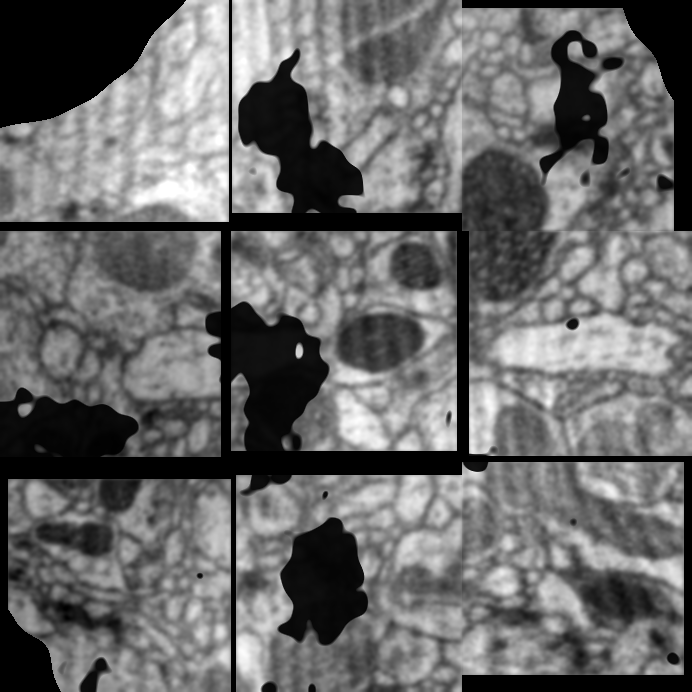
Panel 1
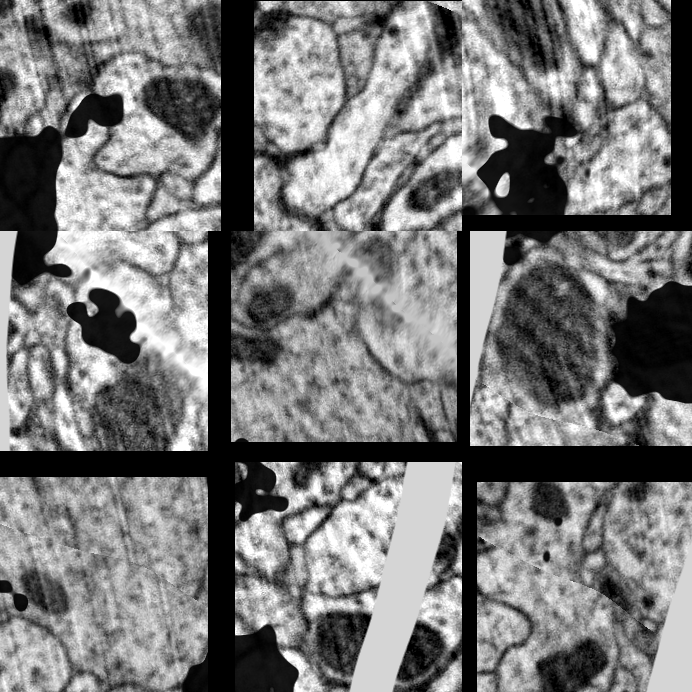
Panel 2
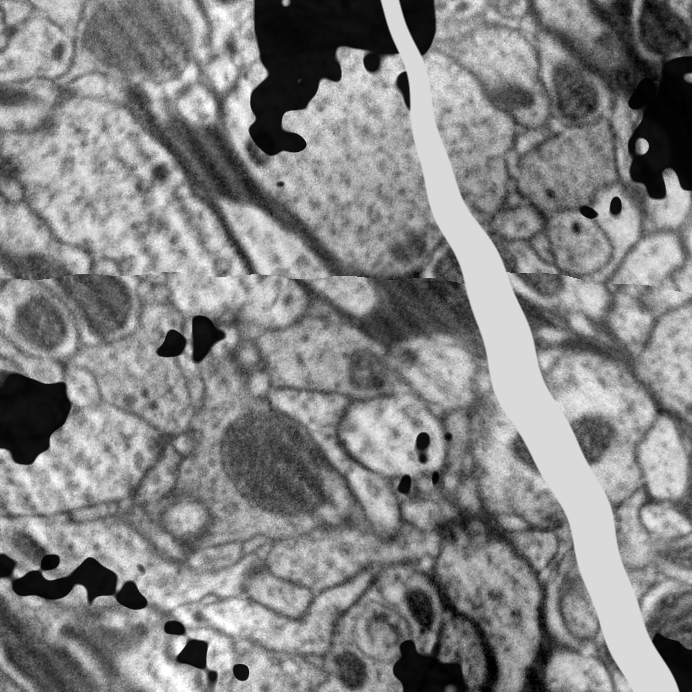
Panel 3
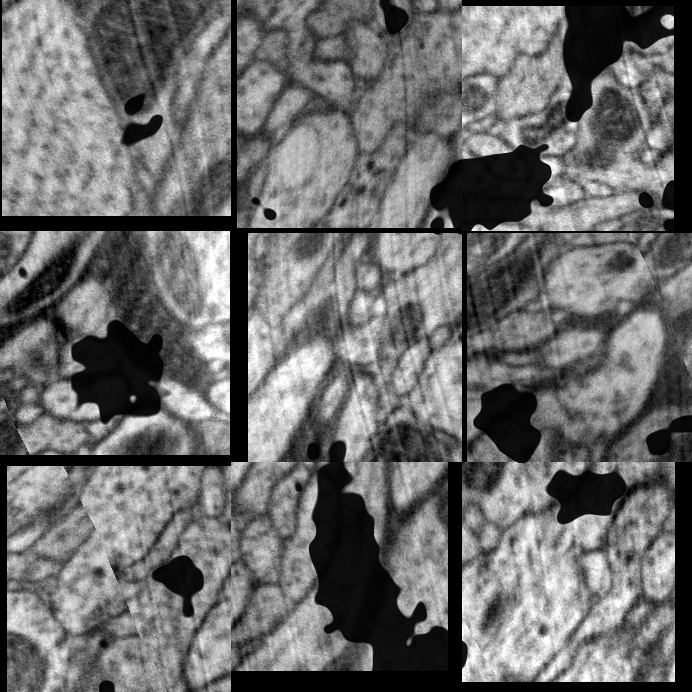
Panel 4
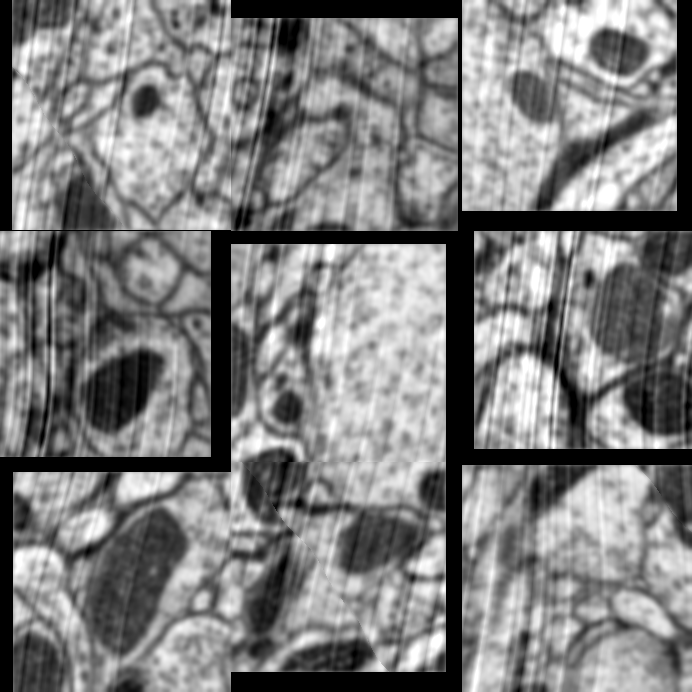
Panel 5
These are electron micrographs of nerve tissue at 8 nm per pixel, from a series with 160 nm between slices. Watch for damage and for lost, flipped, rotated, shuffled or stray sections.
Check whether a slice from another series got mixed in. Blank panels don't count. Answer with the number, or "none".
1

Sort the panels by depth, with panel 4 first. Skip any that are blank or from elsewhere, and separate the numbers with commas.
4, 3, 5, 2

